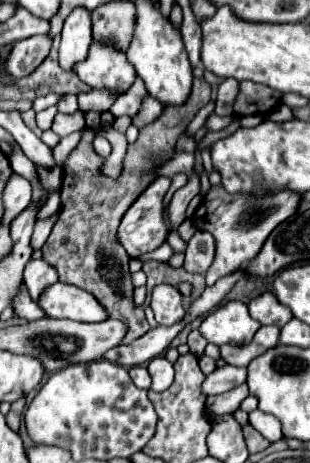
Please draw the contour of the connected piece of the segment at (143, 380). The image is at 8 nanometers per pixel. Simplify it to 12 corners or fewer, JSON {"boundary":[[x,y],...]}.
{"boundary":[[147,366],[129,368],[135,386],[149,390]]}

